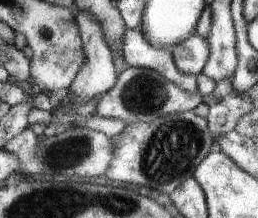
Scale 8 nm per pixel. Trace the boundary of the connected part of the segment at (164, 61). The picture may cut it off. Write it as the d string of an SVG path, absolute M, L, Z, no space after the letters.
M125 28L123 33L123 61L127 66L156 71L169 83L181 87L187 93L197 91L197 75L185 75L177 71L170 49L155 49L143 39L143 33L134 28Z

